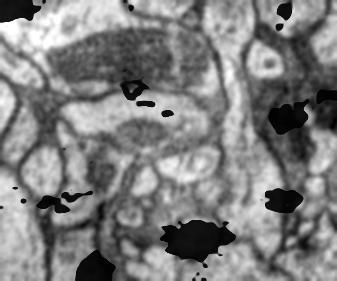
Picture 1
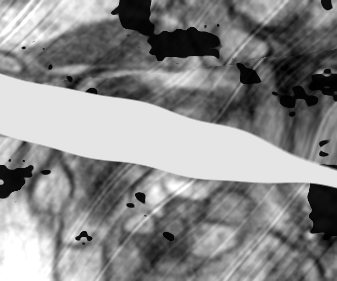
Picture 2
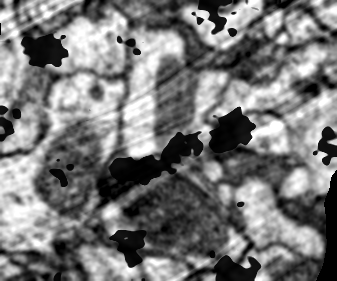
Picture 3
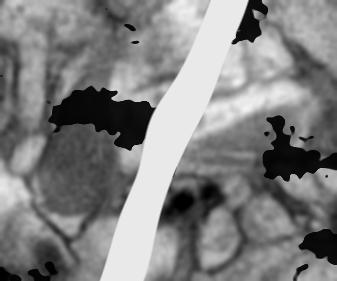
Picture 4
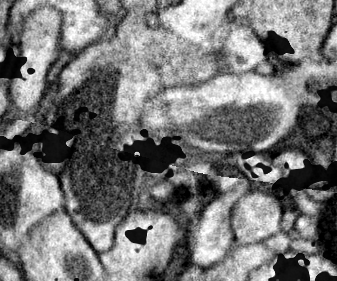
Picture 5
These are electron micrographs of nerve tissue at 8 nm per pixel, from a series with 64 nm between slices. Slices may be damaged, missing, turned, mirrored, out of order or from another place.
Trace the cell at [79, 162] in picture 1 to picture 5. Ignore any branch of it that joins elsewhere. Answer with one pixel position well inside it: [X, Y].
[112, 83]

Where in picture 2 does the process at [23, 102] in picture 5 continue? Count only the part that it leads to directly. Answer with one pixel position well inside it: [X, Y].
[39, 151]

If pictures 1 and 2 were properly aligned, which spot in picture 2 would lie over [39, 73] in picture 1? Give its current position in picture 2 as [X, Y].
[15, 61]

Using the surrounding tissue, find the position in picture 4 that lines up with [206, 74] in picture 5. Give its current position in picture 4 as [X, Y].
[240, 81]

